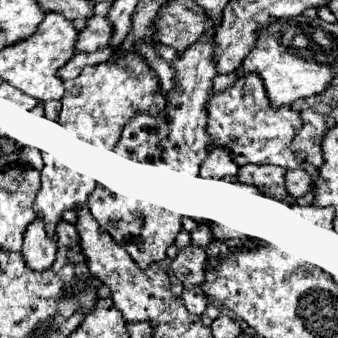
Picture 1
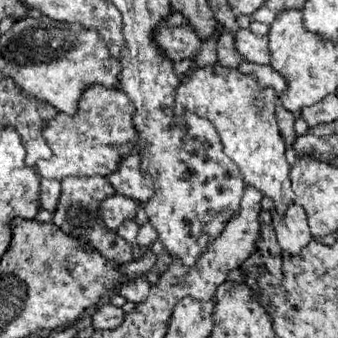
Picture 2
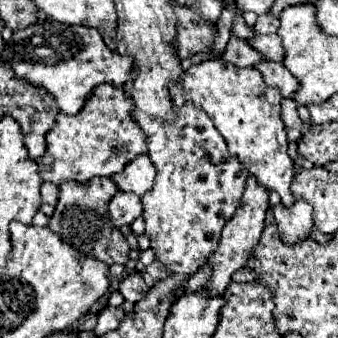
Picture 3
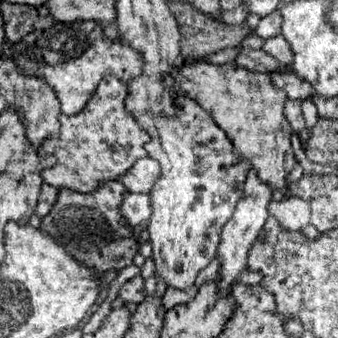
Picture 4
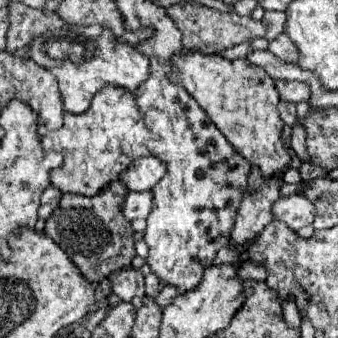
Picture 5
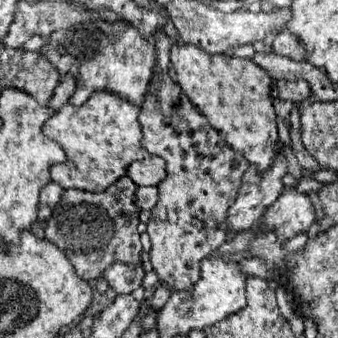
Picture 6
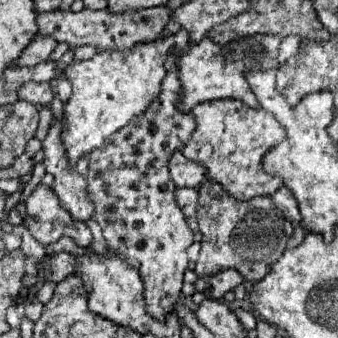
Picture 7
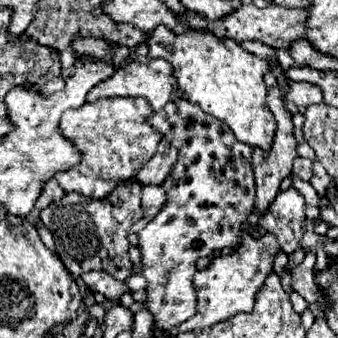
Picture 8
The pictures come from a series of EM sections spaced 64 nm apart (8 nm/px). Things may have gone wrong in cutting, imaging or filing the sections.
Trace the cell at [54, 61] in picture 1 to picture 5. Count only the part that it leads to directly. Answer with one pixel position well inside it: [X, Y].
[315, 24]

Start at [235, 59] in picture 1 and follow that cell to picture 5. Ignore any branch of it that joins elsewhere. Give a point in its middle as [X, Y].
[82, 7]

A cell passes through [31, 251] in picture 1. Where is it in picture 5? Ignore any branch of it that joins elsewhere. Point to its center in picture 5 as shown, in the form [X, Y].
[296, 210]

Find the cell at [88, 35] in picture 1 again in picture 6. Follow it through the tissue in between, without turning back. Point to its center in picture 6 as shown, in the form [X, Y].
[285, 44]

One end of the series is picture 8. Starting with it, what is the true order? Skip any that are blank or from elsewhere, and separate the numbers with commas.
8, 7, 6, 5, 4, 3, 2, 1

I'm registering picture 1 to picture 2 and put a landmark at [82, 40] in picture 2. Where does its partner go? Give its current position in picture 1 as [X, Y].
[261, 33]

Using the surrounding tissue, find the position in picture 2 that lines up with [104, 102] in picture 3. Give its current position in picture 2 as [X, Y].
[105, 102]

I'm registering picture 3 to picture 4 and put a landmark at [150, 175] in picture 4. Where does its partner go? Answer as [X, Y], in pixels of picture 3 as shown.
[148, 175]

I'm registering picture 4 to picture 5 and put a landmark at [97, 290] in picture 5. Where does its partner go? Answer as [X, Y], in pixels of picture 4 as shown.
[97, 292]

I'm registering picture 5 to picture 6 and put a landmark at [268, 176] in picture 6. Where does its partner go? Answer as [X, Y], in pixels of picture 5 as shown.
[272, 175]

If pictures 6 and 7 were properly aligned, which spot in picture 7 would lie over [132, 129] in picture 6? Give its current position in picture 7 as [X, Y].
[200, 126]

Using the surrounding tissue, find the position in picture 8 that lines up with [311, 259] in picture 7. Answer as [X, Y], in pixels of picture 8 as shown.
[29, 249]

